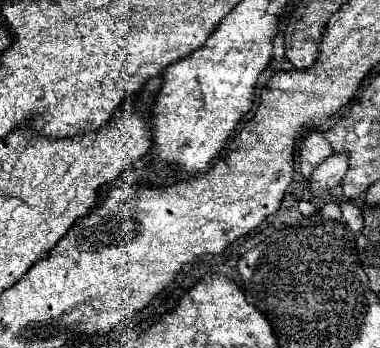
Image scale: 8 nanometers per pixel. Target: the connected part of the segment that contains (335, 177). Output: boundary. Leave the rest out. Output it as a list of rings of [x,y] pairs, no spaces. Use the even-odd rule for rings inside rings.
[[[333,153],[327,157],[309,177],[309,183],[313,183],[313,195],[321,197],[335,185],[343,181],[343,175],[347,171],[347,153]]]

